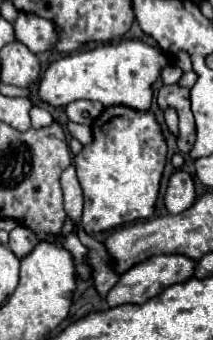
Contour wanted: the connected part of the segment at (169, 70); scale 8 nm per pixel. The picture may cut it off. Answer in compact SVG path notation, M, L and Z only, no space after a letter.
M167 65L163 71L161 71L161 77L163 77L163 83L165 85L173 85L173 83L179 83L179 79L183 77L183 71L177 67L177 65Z

